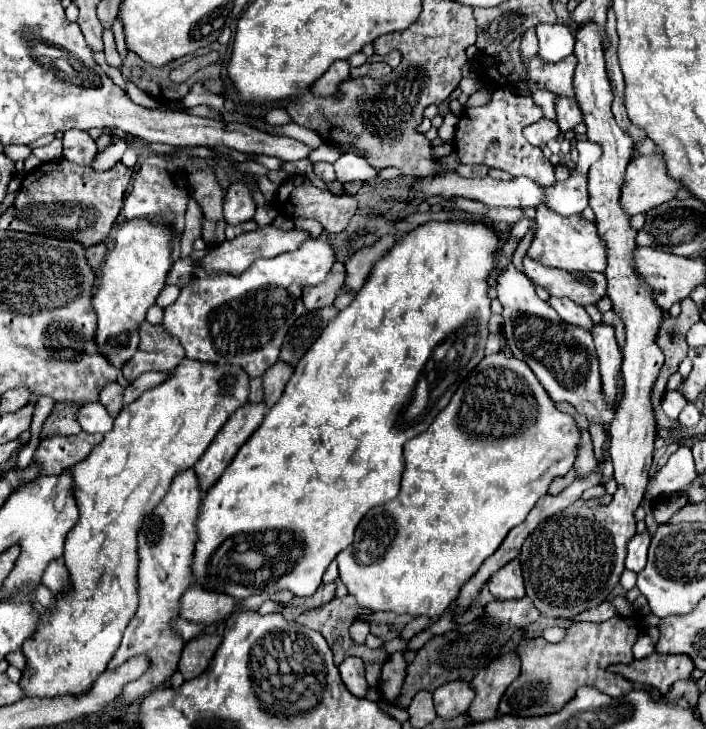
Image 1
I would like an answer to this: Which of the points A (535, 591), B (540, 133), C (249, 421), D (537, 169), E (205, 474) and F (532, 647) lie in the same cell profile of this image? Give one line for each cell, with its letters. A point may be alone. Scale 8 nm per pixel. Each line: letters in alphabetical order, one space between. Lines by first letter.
A
B
C E
D
F

